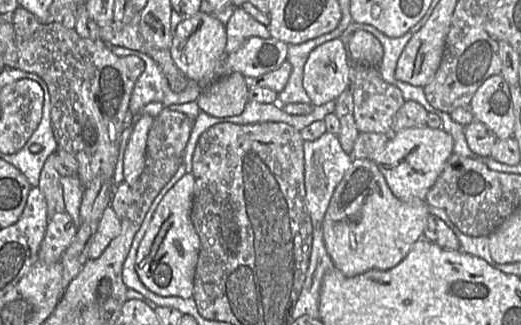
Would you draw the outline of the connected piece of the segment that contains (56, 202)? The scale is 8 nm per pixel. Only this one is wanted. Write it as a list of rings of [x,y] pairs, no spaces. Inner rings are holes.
[[[55,153],[45,161],[37,187],[45,197],[49,219],[56,214],[65,212],[61,176],[55,169]]]

